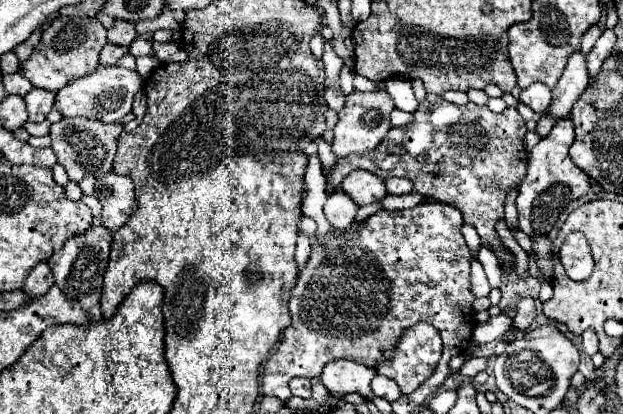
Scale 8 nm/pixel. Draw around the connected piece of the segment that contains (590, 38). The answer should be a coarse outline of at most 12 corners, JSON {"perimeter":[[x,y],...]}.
{"perimeter":[[591,26],[583,36],[581,52],[589,54],[601,36],[599,26]]}

